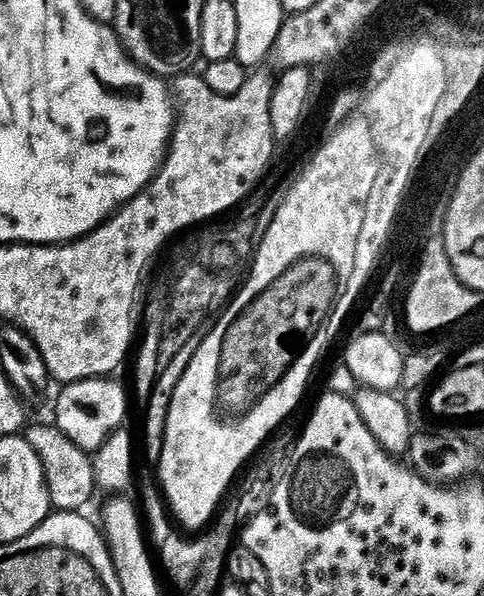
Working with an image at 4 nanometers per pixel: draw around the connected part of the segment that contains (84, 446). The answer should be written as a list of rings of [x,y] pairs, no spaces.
[[[97,378],[94,380],[79,380],[78,382],[74,382],[73,384],[63,385],[63,387],[61,387],[59,390],[61,392],[60,397],[58,397],[56,400],[56,417],[54,417],[54,423],[56,427],[64,431],[64,433],[66,434],[66,438],[70,438],[73,442],[75,442],[75,444],[78,445],[78,447],[80,447],[82,451],[87,452],[89,454],[94,454],[98,449],[100,449],[100,447],[102,447],[102,445],[105,444],[105,442],[107,442],[107,440],[109,440],[109,438],[113,436],[115,432],[121,431],[123,424],[120,423],[123,422],[124,415],[126,415],[128,412],[129,393],[126,391],[126,388],[126,393],[124,393],[123,386],[120,385],[118,381],[116,381],[116,378]]]

